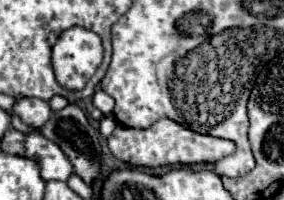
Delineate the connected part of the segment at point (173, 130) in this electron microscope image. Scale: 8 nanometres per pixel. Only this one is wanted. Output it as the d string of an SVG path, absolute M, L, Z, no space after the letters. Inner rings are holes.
M166 117L158 119L148 129L132 129L132 127L116 125L112 135L108 137L108 147L118 159L132 163L132 165L148 165L148 167L170 165L170 163L184 163L184 165L188 165L188 163L212 163L212 161L226 157L234 151L232 141L196 133L196 131L186 129L180 123L166 119Z

